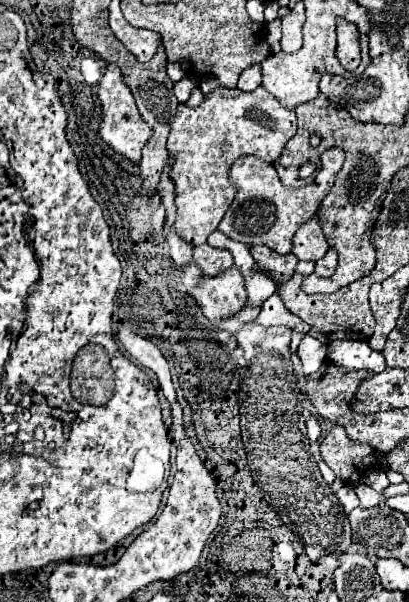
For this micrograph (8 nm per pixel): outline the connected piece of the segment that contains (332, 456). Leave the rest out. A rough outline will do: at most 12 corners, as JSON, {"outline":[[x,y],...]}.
{"outline":[[334,426],[320,444],[324,462],[334,470],[332,490],[364,476],[368,444],[352,442]]}

